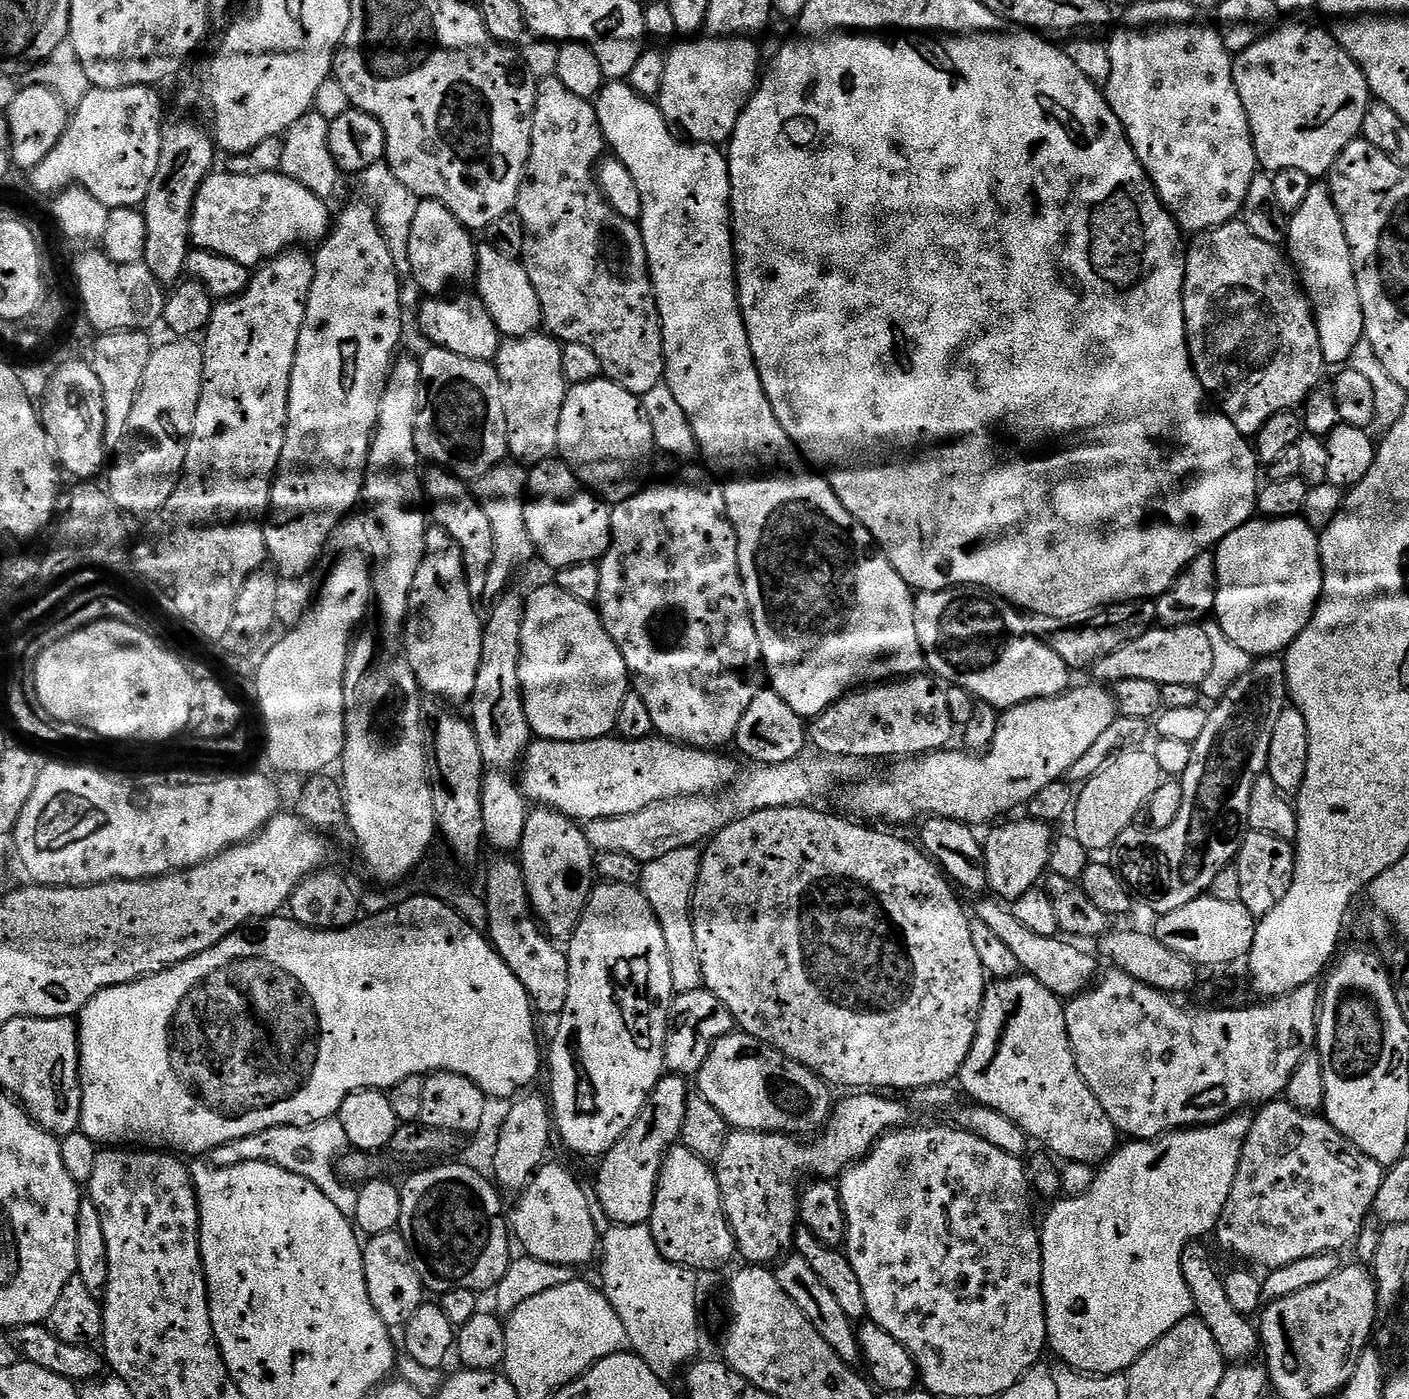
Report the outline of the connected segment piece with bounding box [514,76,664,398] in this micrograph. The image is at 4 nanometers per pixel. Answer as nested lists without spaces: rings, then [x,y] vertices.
[[[556,76],[539,81],[532,115],[530,158],[514,210],[522,218],[522,226],[526,226],[522,263],[526,274],[530,274],[530,282],[534,282],[534,290],[538,290],[547,335],[564,344],[582,342],[582,346],[590,346],[598,354],[598,362],[602,362],[603,375],[622,386],[622,390],[642,398],[664,380],[662,322],[640,225],[622,218],[610,206],[600,186],[598,165],[605,152],[595,103],[578,98]]]

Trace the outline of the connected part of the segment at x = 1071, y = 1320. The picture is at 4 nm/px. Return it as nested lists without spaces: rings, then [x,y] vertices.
[[[1237,1114],[1220,1120],[1216,1124],[1205,1124],[1199,1128],[1186,1128],[1168,1132],[1156,1140],[1132,1140],[1121,1143],[1110,1159],[1104,1161],[1096,1172],[1094,1182],[1090,1182],[1090,1190],[1077,1196],[1068,1196],[1064,1200],[1057,1199],[1048,1212],[1044,1224],[1039,1229],[1040,1249],[1042,1250],[1042,1290],[1044,1291],[1044,1321],[1048,1324],[1047,1347],[1056,1351],[1055,1359],[1076,1368],[1080,1372],[1090,1372],[1093,1376],[1115,1376],[1127,1373],[1132,1363],[1154,1346],[1169,1332],[1178,1326],[1178,1322],[1189,1319],[1193,1315],[1192,1295],[1186,1286],[1186,1278],[1182,1274],[1182,1254],[1187,1244],[1199,1241],[1204,1235],[1215,1233],[1218,1218],[1222,1218],[1222,1206],[1226,1206],[1226,1198],[1230,1198],[1230,1186],[1234,1186],[1234,1174],[1238,1174],[1238,1162],[1242,1154],[1244,1140],[1250,1134],[1252,1116]]]

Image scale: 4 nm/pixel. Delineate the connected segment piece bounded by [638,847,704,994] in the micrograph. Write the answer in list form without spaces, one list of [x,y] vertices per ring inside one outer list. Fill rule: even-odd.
[[[699,847],[679,848],[663,858],[654,858],[654,862],[644,865],[638,885],[662,926],[662,938],[666,938],[666,954],[670,954],[670,982],[673,993],[676,994],[690,994],[690,990],[704,987],[702,962],[698,958],[698,942],[694,938],[692,921],[692,899],[700,873],[701,855]]]

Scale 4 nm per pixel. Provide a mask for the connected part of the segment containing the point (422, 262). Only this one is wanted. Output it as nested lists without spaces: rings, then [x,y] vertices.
[[[420,200],[415,215],[414,226],[411,227],[409,260],[412,267],[411,279],[429,297],[436,298],[447,288],[455,284],[464,284],[476,279],[477,241],[472,241],[473,233],[446,210],[436,200]]]

